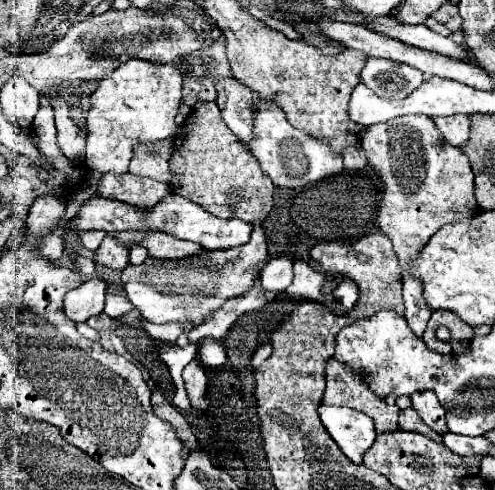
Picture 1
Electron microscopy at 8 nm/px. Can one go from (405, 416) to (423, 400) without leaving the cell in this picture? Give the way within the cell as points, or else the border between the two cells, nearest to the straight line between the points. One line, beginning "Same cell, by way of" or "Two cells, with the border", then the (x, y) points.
Two cells, with the border (412, 408), (418, 412), (420, 419), (430, 429), (443, 436)

